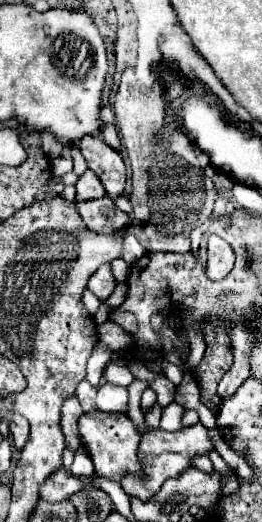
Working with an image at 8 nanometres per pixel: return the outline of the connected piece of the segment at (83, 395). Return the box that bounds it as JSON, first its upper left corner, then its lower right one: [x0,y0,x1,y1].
[75,381,97,411]

